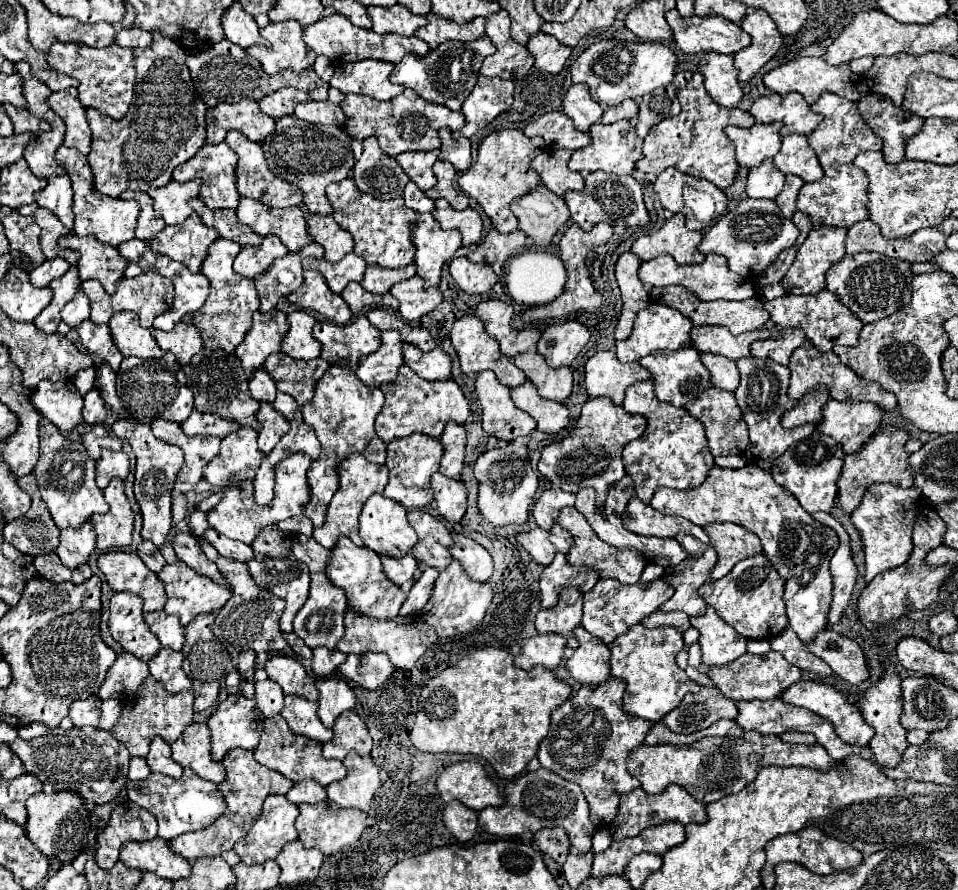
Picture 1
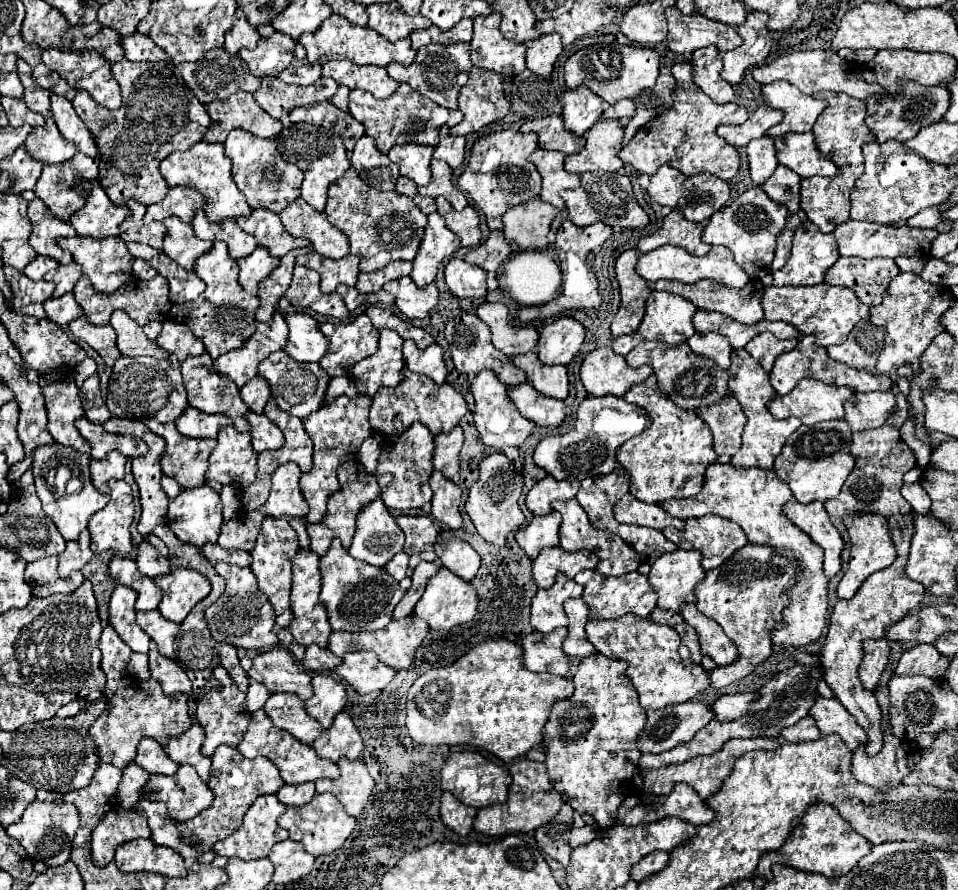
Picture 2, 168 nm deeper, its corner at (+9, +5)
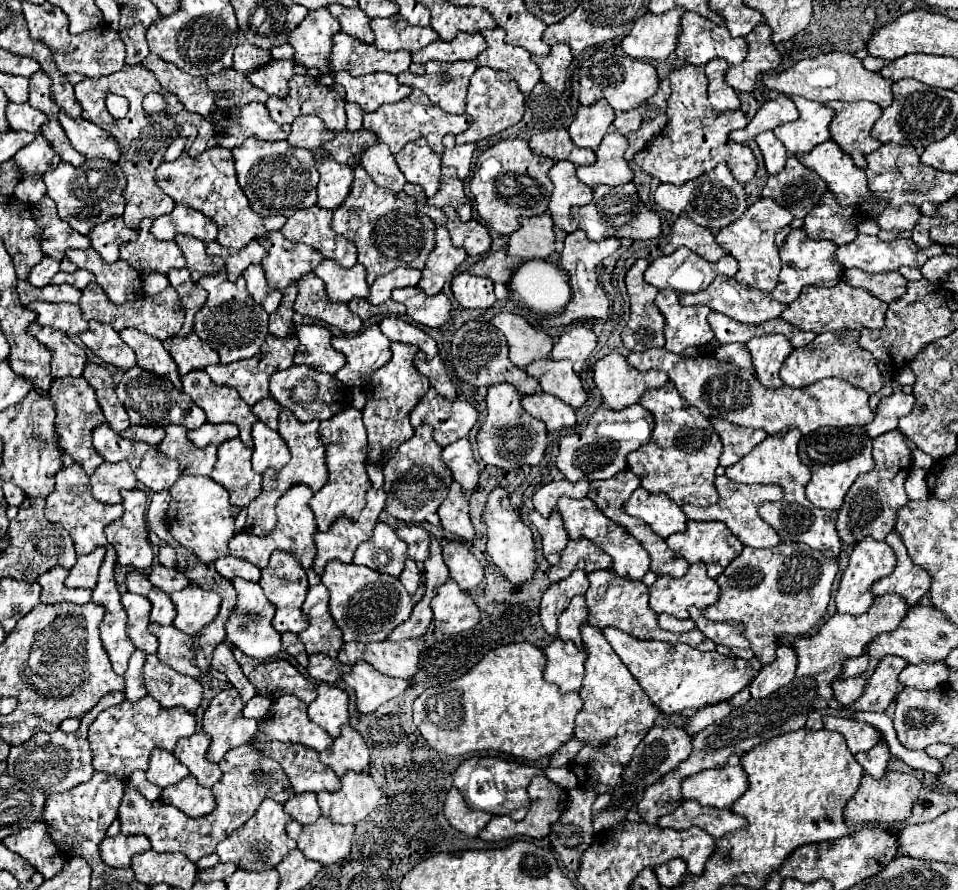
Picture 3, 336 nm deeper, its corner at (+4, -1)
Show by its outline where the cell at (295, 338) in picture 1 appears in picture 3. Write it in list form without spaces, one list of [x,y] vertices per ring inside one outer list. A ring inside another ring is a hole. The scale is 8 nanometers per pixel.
[[[297,325],[299,353],[297,365],[309,365],[321,373],[337,373],[343,367],[343,355],[331,347],[331,331],[321,325]]]

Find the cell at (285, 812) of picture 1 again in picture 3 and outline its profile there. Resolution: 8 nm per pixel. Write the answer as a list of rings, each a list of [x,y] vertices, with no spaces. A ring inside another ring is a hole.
[[[271,799],[263,801],[255,813],[255,817],[251,817],[245,825],[241,825],[235,833],[231,833],[231,837],[223,839],[217,845],[217,855],[223,863],[233,861],[237,867],[241,869],[249,869],[249,871],[267,871],[273,869],[281,857],[285,857],[291,849],[295,849],[295,841],[291,837],[287,837],[285,833],[285,825],[291,821],[291,815],[287,815],[283,811],[281,803],[275,803]]]

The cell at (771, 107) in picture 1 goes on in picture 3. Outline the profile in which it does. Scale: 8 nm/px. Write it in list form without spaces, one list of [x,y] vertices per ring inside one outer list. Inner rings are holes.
[[[789,95],[799,109],[799,119],[777,127],[773,133],[785,145],[789,153],[807,153],[815,145],[831,139],[829,123],[833,119],[833,109],[821,103],[813,103],[799,95]]]

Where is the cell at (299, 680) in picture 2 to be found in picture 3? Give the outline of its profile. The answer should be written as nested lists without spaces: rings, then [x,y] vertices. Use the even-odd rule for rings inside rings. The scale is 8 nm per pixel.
[[[275,659],[259,663],[251,673],[249,681],[257,689],[259,695],[269,697],[271,701],[283,697],[283,695],[295,695],[303,703],[311,703],[317,697],[315,685],[305,679],[289,661]]]

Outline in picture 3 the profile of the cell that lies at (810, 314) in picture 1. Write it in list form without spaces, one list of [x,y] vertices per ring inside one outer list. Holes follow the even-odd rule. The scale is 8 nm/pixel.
[[[839,281],[835,287],[823,289],[823,287],[805,287],[801,295],[787,305],[787,309],[781,313],[781,319],[789,321],[801,331],[813,331],[813,333],[837,333],[841,331],[861,331],[861,329],[881,329],[883,317],[885,317],[887,305],[867,293],[865,289],[851,287],[843,281]]]

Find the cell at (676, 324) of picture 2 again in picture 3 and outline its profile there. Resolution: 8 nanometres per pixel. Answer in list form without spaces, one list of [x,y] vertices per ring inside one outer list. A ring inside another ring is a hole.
[[[663,289],[655,297],[655,305],[665,317],[665,349],[671,353],[683,353],[689,347],[705,345],[713,333],[707,325],[707,315],[711,309],[705,305],[683,307],[677,301],[677,293],[673,289]]]

